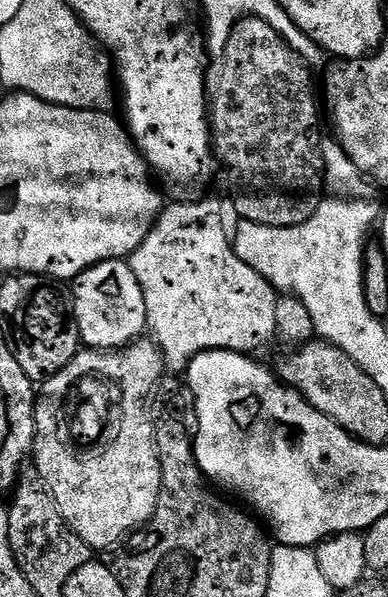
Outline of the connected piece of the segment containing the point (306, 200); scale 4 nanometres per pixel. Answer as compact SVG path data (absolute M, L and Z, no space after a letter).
M245 17L243 19L239 19L237 23L234 25L234 29L230 33L230 41L226 41L226 49L224 50L224 54L222 56L222 62L224 64L220 67L220 80L216 83L216 96L213 94L210 99L210 130L212 132L212 146L214 148L214 155L217 160L220 159L224 162L224 167L228 170L228 187L232 190L232 207L237 211L237 216L240 219L245 219L246 221L254 221L258 225L266 225L267 227L293 227L294 225L302 225L306 221L310 221L310 217L314 217L314 213L318 209L318 205L320 204L320 200L324 198L326 194L326 184L324 181L324 172L326 170L324 165L324 148L322 146L322 138L320 139L320 115L322 119L322 111L316 108L316 99L318 103L318 95L312 92L312 75L310 72L309 64L304 62L304 58L293 49L293 47L288 44L285 39L278 34L276 30L273 29L272 26L269 25L266 21L262 21L261 19L253 19L251 17Z

